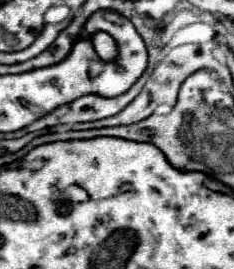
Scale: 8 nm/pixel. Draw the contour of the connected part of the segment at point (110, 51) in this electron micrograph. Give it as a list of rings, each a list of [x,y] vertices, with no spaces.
[[[97,32],[91,38],[91,42],[93,42],[93,48],[95,48],[95,52],[99,54],[101,60],[111,62],[111,60],[115,60],[115,56],[119,56],[117,44],[115,44],[115,40],[107,32]]]

